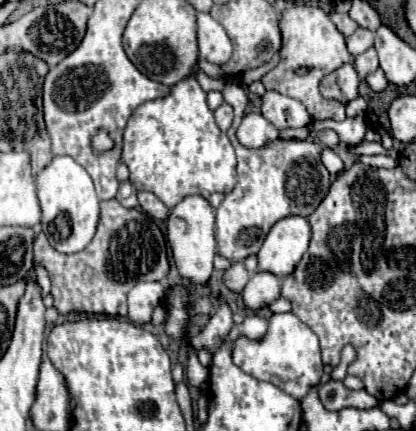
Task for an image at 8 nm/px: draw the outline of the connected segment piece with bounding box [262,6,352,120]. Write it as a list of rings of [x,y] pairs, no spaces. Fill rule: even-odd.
[[[290,6],[284,10],[280,18],[280,30],[282,30],[282,50],[280,50],[280,62],[278,66],[268,72],[262,78],[262,84],[266,90],[276,90],[284,96],[300,100],[312,120],[344,120],[344,104],[336,100],[326,100],[318,84],[320,80],[330,74],[332,70],[340,68],[346,62],[352,62],[352,56],[346,50],[346,40],[338,32],[338,28],[332,24],[328,14],[322,8],[312,8],[312,6]]]

